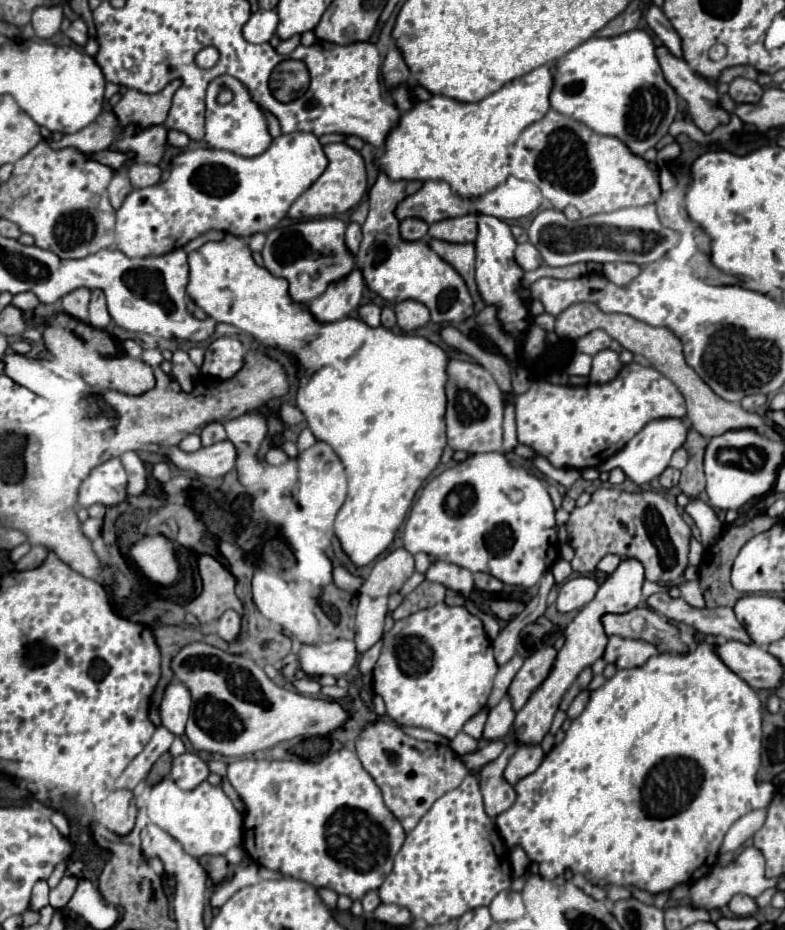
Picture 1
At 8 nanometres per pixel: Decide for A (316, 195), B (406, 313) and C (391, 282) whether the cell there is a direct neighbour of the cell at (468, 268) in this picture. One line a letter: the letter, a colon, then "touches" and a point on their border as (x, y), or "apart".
A: apart
B: apart
C: touches (452, 266)

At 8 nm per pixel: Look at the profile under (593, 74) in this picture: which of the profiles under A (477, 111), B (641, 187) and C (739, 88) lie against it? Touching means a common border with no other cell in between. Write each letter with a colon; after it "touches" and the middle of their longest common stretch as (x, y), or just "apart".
A: touches (552, 83)
B: touches (597, 132)
C: apart

